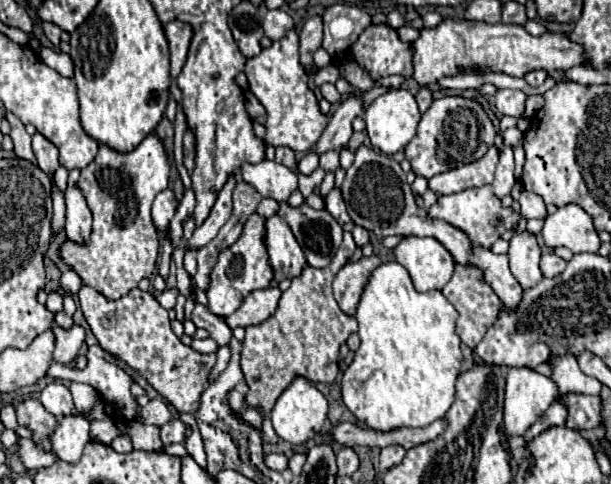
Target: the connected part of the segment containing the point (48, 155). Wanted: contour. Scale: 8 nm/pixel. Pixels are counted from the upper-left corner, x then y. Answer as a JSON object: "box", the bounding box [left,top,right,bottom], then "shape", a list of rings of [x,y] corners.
{"box":[33,132,59,174],"shape":[[[35,132],[33,136],[33,152],[39,160],[39,168],[45,174],[53,174],[59,168],[59,152],[57,148],[39,132]]]}

